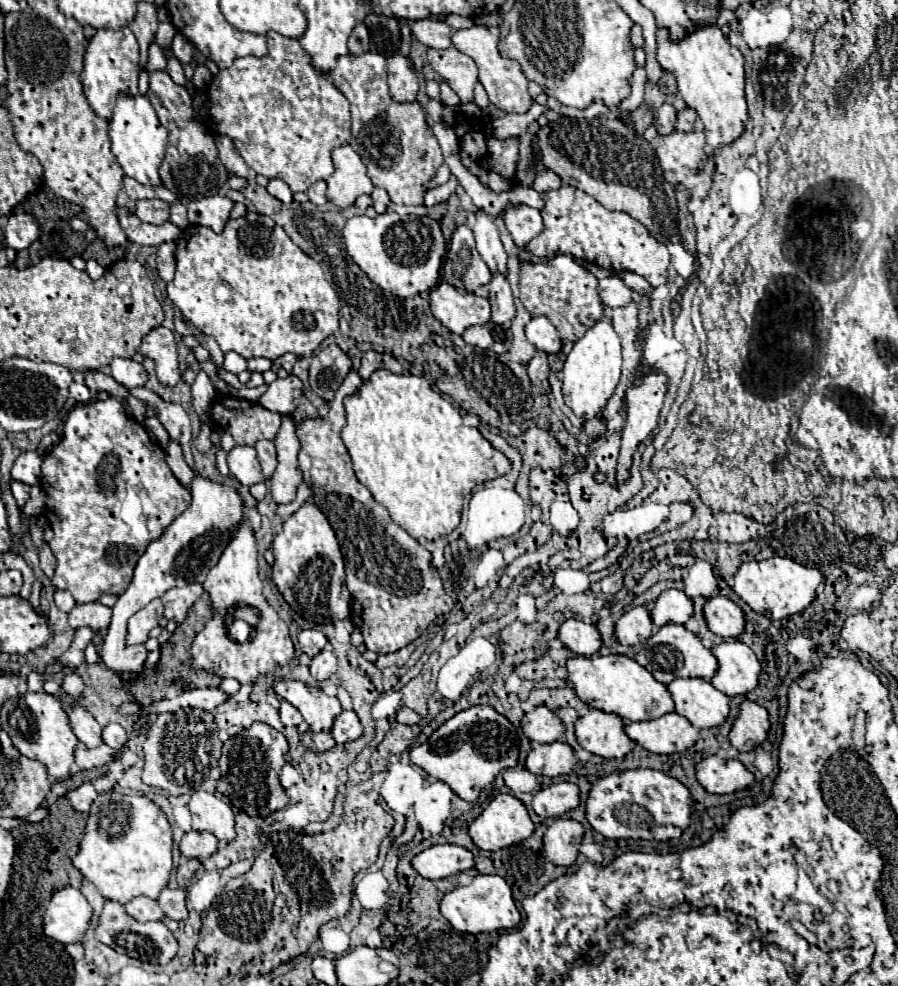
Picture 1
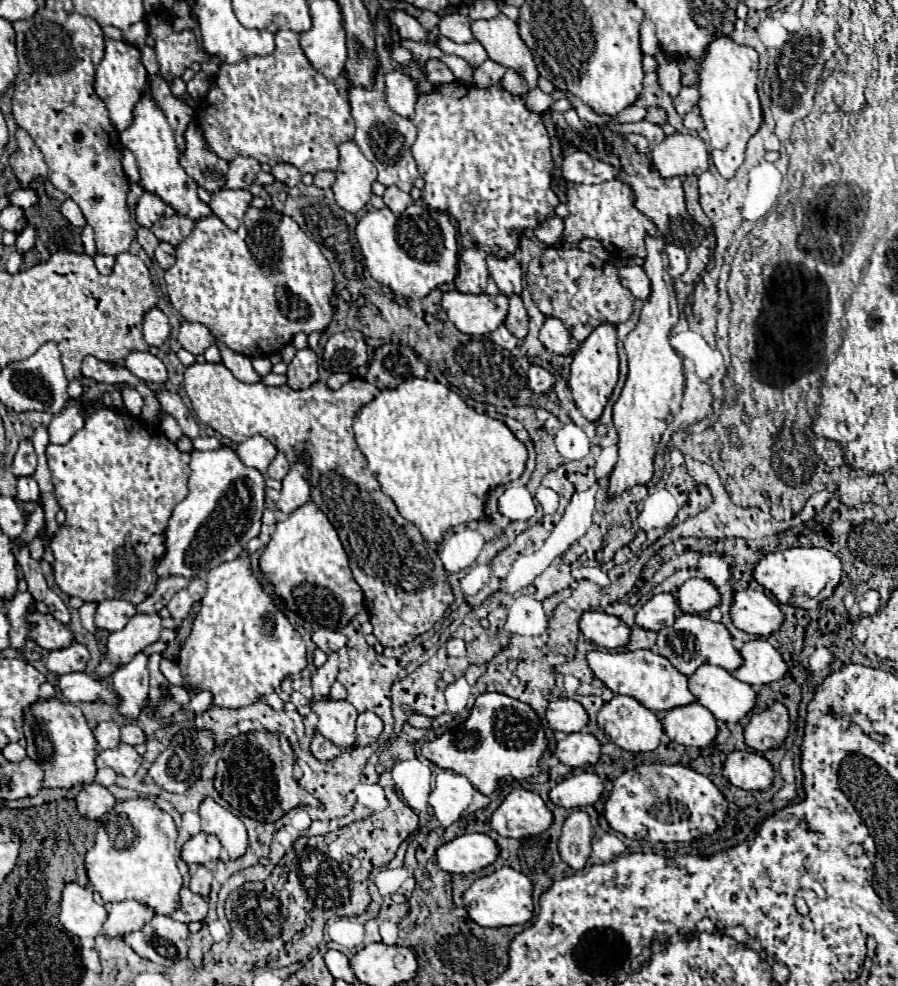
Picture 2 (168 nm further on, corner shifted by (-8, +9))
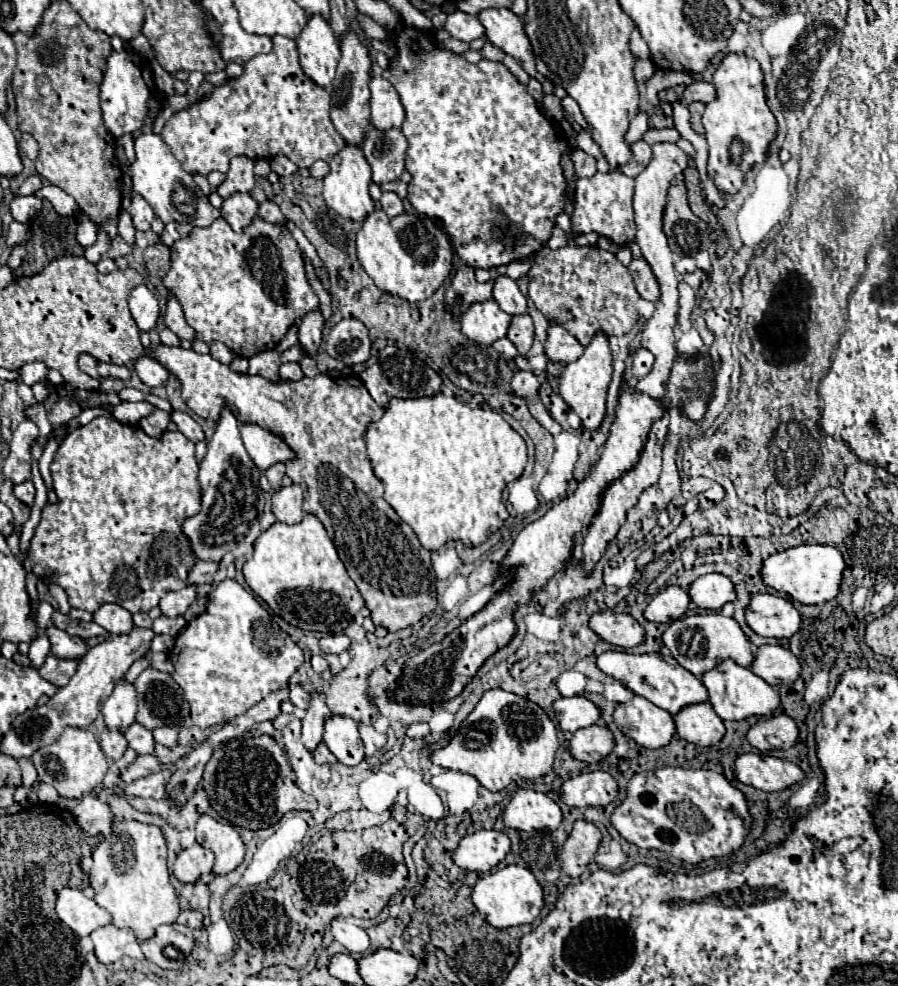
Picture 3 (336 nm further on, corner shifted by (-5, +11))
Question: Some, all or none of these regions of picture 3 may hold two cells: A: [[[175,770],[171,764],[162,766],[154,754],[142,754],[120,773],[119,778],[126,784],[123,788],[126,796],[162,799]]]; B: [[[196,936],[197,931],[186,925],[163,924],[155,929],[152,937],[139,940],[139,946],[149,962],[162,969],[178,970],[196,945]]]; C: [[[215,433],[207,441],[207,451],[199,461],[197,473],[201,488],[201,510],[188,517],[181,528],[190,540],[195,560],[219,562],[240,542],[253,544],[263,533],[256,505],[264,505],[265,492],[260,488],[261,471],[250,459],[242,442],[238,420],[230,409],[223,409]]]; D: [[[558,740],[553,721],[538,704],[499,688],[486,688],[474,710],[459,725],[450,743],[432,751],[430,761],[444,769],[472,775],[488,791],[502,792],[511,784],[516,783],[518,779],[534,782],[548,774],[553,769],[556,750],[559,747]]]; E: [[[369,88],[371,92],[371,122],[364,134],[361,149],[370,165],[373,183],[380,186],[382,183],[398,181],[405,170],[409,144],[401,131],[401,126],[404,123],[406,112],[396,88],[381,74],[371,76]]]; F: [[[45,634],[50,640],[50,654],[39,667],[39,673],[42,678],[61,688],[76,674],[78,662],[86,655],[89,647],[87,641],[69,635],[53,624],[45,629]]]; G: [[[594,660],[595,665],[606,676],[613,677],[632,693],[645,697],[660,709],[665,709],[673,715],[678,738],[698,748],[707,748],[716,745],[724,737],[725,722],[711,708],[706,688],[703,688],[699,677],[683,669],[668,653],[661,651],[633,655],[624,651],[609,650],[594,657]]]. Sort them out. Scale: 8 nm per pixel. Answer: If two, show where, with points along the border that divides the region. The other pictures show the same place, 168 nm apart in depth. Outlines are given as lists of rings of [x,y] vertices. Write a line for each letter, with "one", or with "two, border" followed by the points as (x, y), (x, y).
A: two, border (162, 766), (157, 772), (135, 778), (126, 784)
B: one
C: one
D: one
E: two, border (370, 123), (382, 129), (390, 127), (400, 128)
F: two, border (50, 654), (66, 658), (73, 657), (78, 660)
G: two, border (706, 700), (687, 704), (673, 715)

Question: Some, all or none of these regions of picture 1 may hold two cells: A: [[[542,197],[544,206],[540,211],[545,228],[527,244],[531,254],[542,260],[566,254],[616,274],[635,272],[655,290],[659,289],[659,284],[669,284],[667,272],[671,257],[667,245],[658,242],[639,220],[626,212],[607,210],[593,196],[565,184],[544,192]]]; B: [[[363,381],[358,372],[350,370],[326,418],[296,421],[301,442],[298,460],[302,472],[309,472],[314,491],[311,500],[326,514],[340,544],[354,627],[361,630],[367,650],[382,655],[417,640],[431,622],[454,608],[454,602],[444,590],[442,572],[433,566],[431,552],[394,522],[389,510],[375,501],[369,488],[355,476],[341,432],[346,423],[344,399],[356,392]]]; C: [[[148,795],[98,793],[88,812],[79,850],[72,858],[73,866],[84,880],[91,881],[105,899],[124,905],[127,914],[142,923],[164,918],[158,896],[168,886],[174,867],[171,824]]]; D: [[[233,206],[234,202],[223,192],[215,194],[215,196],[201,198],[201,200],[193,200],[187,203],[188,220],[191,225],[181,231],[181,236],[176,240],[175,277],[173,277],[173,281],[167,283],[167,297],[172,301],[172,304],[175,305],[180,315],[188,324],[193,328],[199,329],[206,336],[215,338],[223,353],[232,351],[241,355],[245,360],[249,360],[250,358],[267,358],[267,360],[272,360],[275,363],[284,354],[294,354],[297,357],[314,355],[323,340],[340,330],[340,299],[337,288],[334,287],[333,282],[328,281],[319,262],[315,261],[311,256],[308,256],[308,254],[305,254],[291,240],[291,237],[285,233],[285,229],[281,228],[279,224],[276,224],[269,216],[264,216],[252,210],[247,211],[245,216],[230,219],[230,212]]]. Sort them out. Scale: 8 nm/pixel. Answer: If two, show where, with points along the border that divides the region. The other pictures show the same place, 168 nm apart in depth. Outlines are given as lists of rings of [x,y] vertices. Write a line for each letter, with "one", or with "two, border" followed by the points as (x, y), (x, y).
A: one
B: one
C: two, border (157, 899), (141, 894), (123, 904)
D: two, border (229, 218), (218, 233), (210, 227), (196, 224), (191, 225)

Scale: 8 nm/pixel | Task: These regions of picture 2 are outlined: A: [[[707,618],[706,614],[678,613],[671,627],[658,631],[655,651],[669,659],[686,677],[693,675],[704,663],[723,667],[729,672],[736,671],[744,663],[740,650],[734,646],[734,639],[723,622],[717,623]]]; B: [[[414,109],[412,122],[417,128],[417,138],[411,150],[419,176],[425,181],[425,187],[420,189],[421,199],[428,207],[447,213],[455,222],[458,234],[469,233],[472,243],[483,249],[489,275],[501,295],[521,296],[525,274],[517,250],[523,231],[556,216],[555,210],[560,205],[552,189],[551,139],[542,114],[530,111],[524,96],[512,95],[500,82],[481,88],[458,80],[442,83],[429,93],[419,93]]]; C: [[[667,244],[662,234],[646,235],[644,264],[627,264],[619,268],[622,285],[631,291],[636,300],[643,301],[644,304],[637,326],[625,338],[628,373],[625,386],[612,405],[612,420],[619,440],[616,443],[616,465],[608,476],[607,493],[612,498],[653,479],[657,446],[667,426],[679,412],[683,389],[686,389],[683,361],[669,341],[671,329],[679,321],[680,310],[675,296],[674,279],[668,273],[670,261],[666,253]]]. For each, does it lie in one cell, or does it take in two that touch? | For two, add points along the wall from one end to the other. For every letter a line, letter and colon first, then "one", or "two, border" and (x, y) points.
A: one
B: two, border (516, 255), (504, 256), (502, 258), (490, 254), (486, 256)
C: two, border (642, 265), (642, 269), (650, 282), (649, 295), (644, 302)

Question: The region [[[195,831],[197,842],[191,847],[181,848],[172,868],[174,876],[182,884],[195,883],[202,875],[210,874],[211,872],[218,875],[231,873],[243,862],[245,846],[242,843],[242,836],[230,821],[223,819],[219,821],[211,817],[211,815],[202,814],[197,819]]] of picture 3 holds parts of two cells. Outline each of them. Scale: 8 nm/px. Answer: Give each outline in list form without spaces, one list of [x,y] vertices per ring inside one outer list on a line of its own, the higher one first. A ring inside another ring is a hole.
[[[202,814],[195,826],[197,843],[214,852],[213,873],[225,875],[237,869],[245,858],[245,846],[236,826],[228,820],[218,820]]]
[[[195,842],[191,847],[181,848],[172,869],[182,884],[192,884],[213,872],[214,861],[214,852]]]

